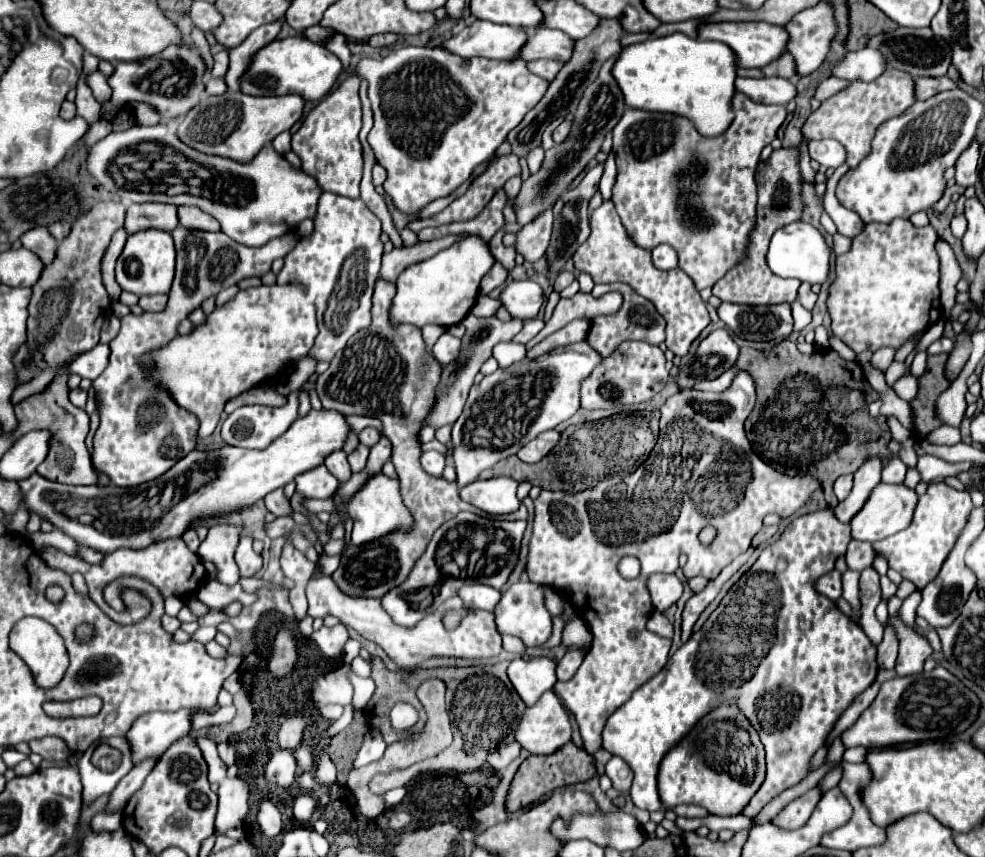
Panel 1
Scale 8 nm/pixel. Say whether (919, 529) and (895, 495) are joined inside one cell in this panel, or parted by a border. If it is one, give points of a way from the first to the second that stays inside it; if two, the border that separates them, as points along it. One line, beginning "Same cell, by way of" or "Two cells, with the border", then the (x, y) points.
Two cells, with the border (872, 544), (905, 530), (909, 523), (912, 523), (918, 496)

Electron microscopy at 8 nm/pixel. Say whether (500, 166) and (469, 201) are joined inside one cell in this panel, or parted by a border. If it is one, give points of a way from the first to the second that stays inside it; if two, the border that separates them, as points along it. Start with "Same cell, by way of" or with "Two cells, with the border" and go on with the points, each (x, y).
Same cell, by way of (480, 181)

